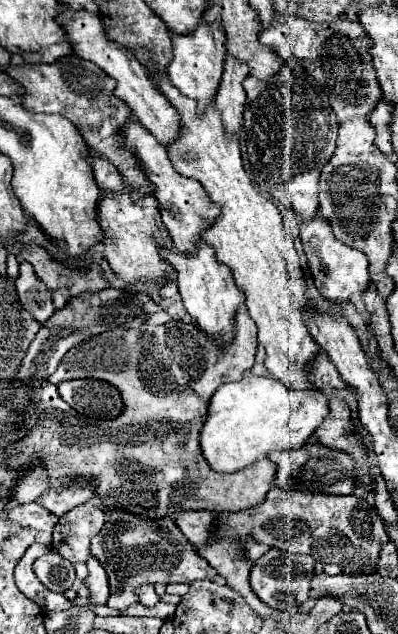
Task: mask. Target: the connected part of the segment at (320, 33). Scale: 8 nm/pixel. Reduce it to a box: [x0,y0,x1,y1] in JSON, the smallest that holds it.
[260,16,382,122]

